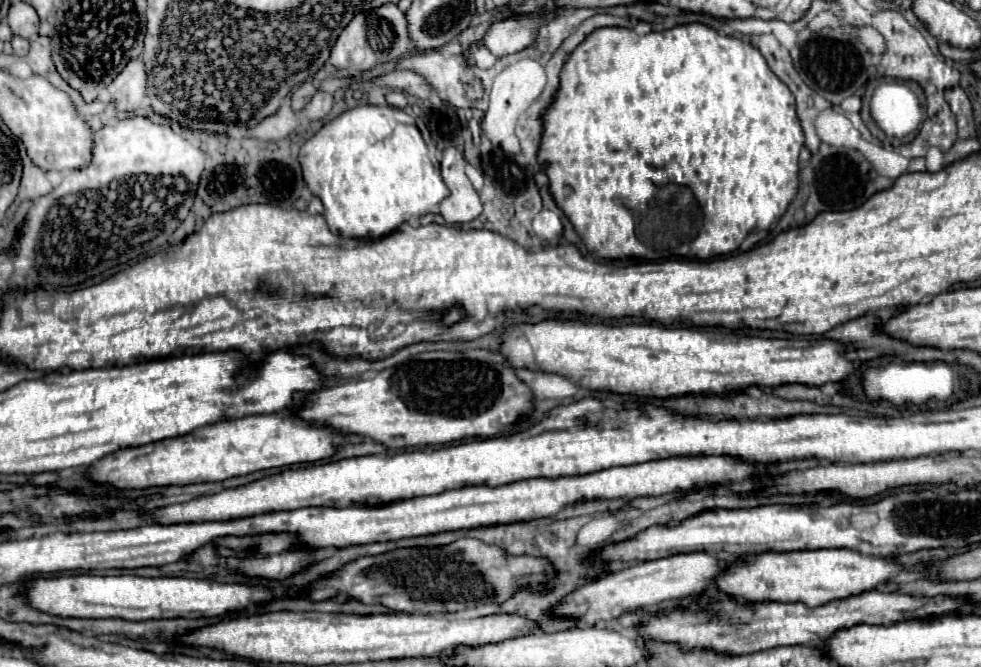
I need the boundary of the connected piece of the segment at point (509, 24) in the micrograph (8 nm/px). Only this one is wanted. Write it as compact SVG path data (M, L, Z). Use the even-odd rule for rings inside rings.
M544 6L526 14L510 14L488 28L482 44L494 56L520 52L532 44L532 38L536 38L536 30L540 30L540 26L544 26L544 22L552 18L556 18L554 6Z

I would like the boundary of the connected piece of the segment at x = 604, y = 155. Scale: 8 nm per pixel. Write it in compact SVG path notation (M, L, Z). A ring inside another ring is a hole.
M680 24L664 32L650 32L646 36L638 36L630 28L598 28L568 56L560 72L560 90L556 92L554 104L544 114L544 134L538 152L538 162L550 178L550 192L556 204L574 224L586 248L590 250L590 240L592 240L592 250L616 250L616 252L592 252L592 256L608 258L608 260L646 258L646 246L642 246L634 236L632 212L624 204L616 204L617 195L624 195L629 191L632 180L641 177L642 180L649 180L656 186L664 186L670 182L690 186L704 212L702 230L698 238L690 242L690 256L708 260L714 256L724 256L734 252L742 244L742 240L754 230L770 230L770 226L786 212L788 204L792 202L798 190L798 152L802 146L804 146L804 132L796 116L794 96L790 88L768 68L764 56L750 42L744 42L734 36L724 36L706 24Z

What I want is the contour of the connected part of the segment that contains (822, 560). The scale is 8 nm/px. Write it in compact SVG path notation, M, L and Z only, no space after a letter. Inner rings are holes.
M840 548L840 550L800 550L800 552L766 552L760 554L754 562L738 560L728 574L718 578L718 588L726 594L732 594L736 598L748 600L748 602L804 602L808 606L822 606L834 600L850 598L868 590L874 590L876 586L882 586L890 580L894 580L898 574L902 574L902 566L894 558L884 556L866 556L856 550Z

